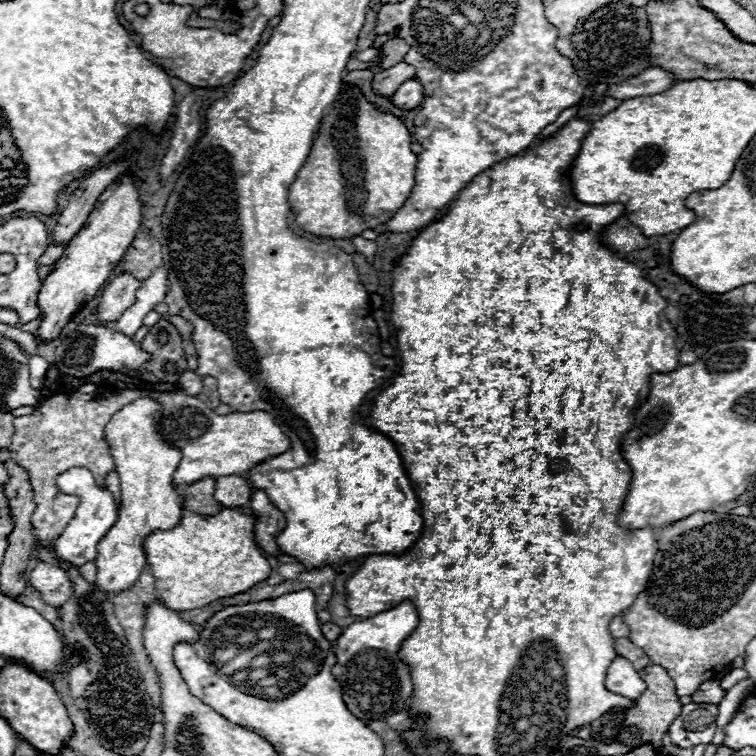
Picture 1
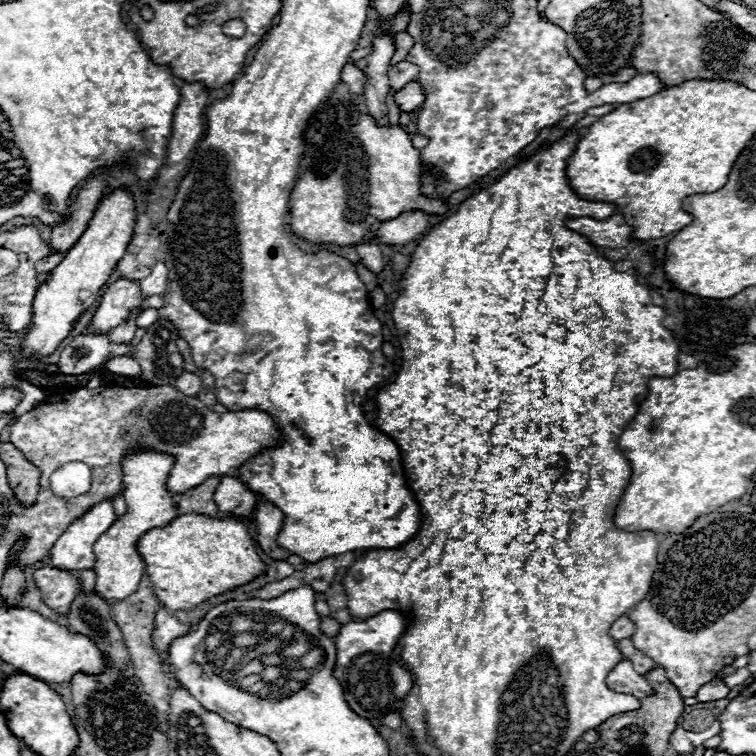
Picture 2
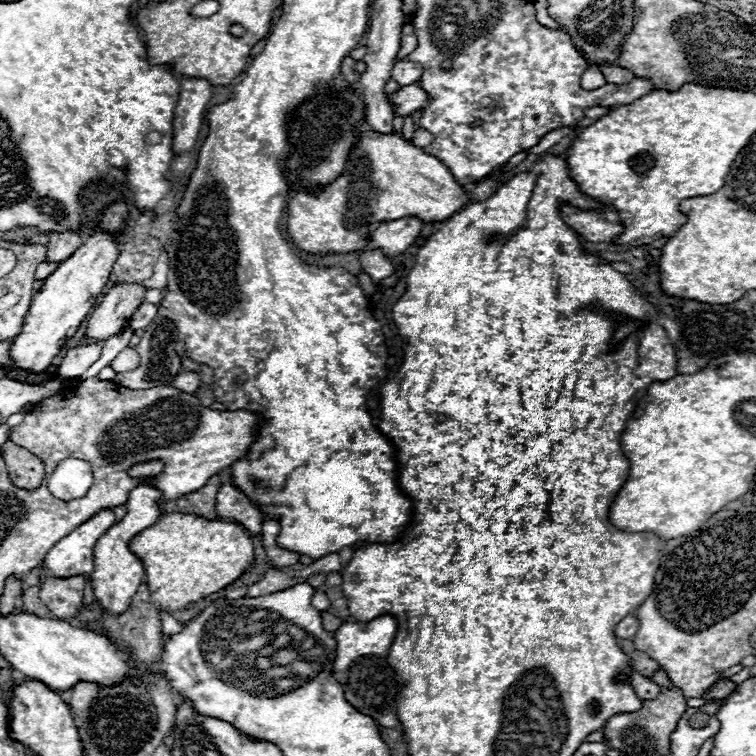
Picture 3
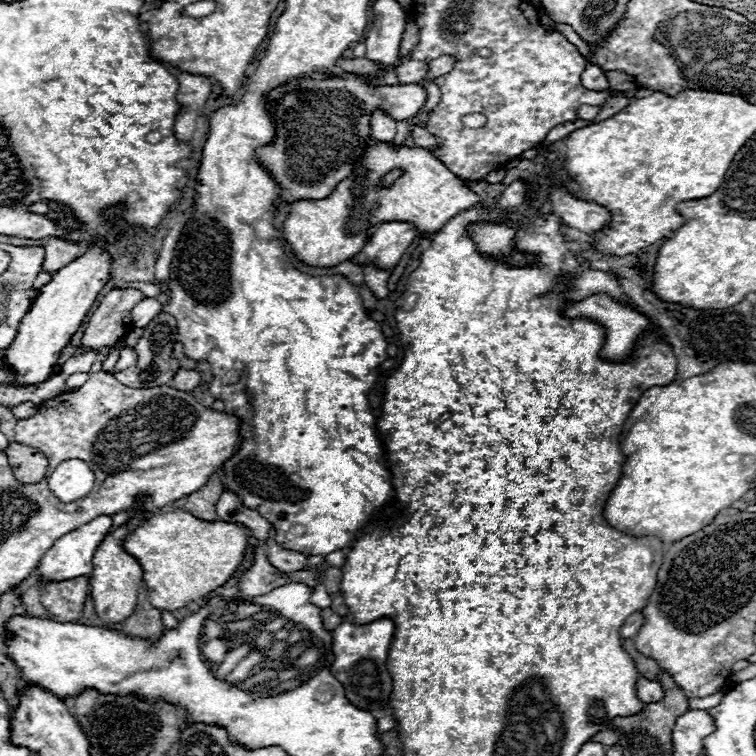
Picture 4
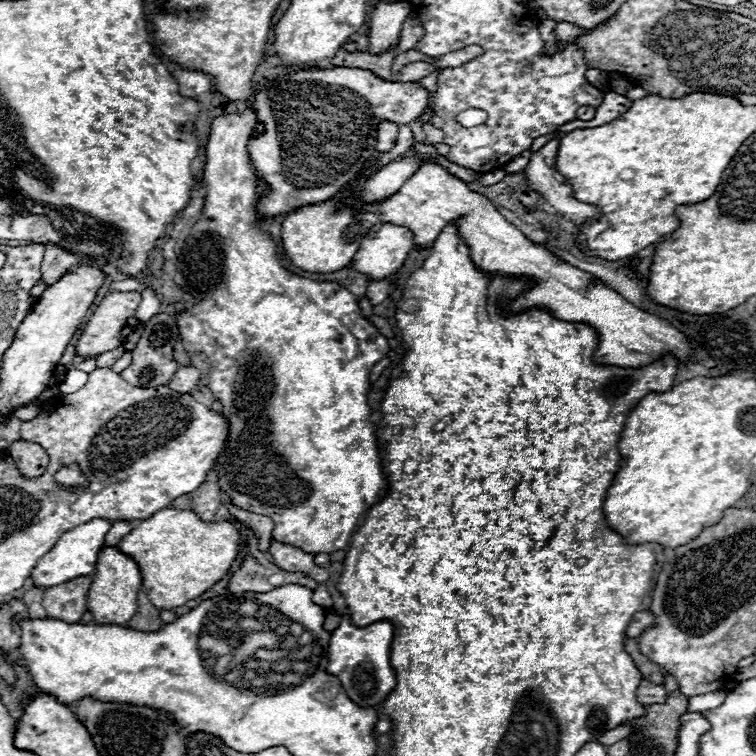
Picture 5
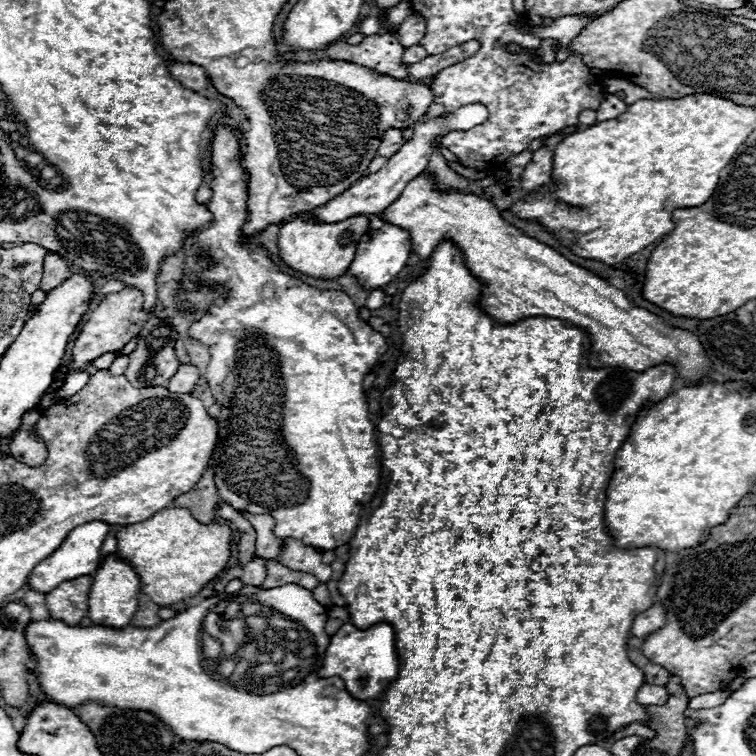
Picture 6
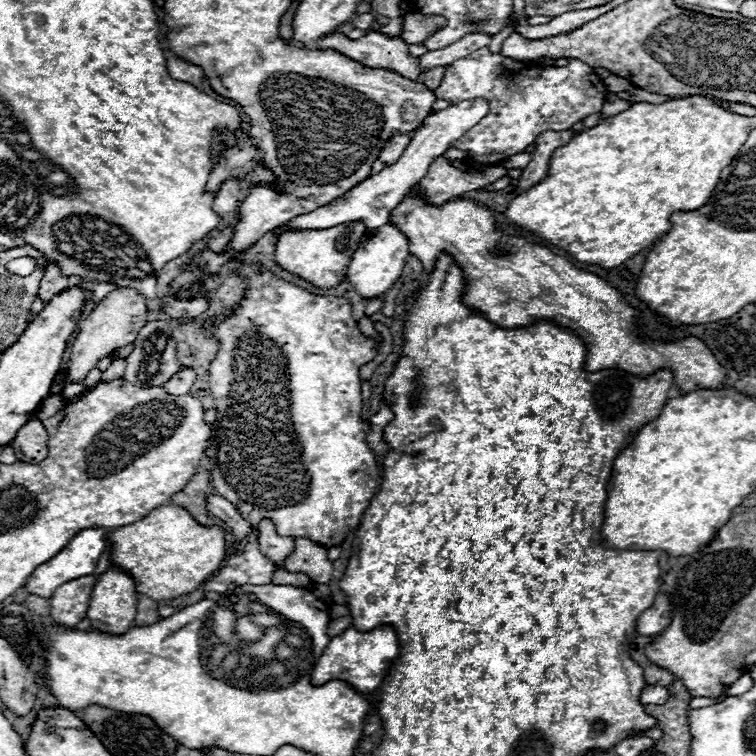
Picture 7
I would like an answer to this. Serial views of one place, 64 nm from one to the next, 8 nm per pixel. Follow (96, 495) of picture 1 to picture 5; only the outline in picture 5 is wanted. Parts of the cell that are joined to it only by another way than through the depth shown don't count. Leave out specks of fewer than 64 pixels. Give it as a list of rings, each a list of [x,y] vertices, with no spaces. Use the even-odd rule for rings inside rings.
[[[70,464],[56,472],[56,484],[62,488],[88,488],[90,480],[82,474],[78,464]],[[100,518],[100,520],[86,522],[82,526],[76,526],[70,532],[62,534],[60,540],[56,542],[56,546],[48,554],[44,554],[44,558],[40,558],[40,562],[32,570],[34,584],[36,586],[42,586],[42,588],[48,588],[48,586],[56,586],[56,584],[68,582],[72,578],[78,578],[78,576],[92,574],[94,568],[96,568],[98,552],[104,546],[104,536],[110,530],[110,526],[112,526],[110,520],[102,520]]]

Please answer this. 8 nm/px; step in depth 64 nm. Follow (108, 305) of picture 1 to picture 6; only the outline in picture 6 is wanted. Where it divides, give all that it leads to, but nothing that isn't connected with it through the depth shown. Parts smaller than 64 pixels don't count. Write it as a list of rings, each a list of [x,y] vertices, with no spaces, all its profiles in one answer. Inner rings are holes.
[[[126,288],[122,292],[108,294],[98,304],[98,308],[90,314],[88,322],[82,326],[82,332],[74,342],[74,348],[72,348],[72,364],[74,364],[74,368],[84,370],[98,356],[102,356],[106,352],[120,350],[132,336],[136,336],[142,330],[144,322],[148,320],[148,314],[142,310],[142,302],[144,302],[142,292],[136,290],[136,288]]]

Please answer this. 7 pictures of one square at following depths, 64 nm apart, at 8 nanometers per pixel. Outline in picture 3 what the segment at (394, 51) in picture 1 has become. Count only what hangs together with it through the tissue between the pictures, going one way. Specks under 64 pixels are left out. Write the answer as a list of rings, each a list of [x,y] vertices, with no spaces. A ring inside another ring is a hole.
[[[406,24],[402,28],[402,38],[400,38],[400,50],[398,50],[398,56],[396,60],[404,60],[412,50],[416,48],[416,36],[414,36],[414,28],[412,24]]]

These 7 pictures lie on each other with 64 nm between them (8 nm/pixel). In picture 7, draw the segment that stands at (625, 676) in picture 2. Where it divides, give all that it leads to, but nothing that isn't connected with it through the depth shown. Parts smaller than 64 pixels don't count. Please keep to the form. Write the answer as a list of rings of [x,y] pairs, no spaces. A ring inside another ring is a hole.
[[[646,684],[640,694],[640,704],[664,704],[664,702],[668,702],[668,698],[670,698],[670,694],[664,686]]]

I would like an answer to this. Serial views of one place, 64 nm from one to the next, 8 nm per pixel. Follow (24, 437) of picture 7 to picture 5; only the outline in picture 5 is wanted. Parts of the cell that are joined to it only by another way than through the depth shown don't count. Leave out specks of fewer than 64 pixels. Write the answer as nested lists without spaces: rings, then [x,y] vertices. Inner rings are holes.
[[[32,402],[28,406],[22,406],[20,410],[14,410],[14,416],[18,420],[32,420],[32,418],[38,416],[38,410],[40,410],[40,404],[38,402]],[[12,442],[6,452],[16,462],[20,474],[24,474],[26,478],[38,478],[38,474],[44,474],[44,468],[48,466],[48,454],[42,446],[36,446],[32,442]]]

